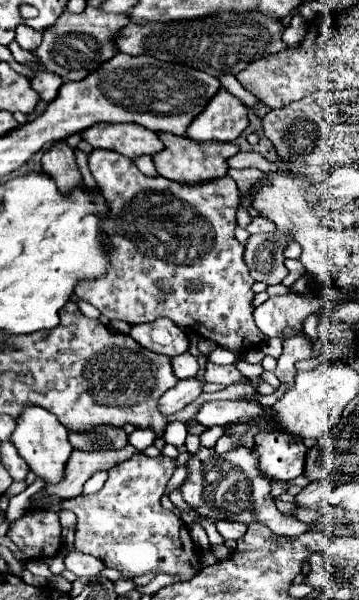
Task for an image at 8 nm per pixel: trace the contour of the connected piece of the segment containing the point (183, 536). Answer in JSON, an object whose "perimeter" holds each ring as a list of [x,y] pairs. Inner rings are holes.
{"perimeter":[[[137,452],[129,460],[117,464],[109,470],[109,478],[99,492],[89,494],[89,496],[81,494],[81,496],[63,500],[59,506],[77,514],[75,548],[79,552],[93,554],[95,558],[101,558],[105,562],[105,566],[117,568],[127,578],[141,576],[147,572],[155,572],[155,574],[169,572],[169,574],[177,574],[181,580],[189,580],[191,576],[195,576],[201,570],[199,548],[191,542],[189,530],[183,524],[183,520],[179,520],[173,512],[163,510],[159,504],[159,498],[165,492],[165,486],[167,486],[169,478],[173,476],[175,466],[177,466],[175,458],[169,458],[163,454],[157,458],[149,458],[149,456]]]}

